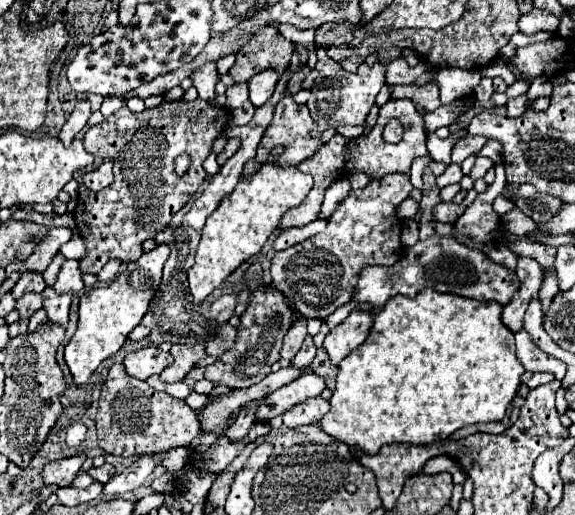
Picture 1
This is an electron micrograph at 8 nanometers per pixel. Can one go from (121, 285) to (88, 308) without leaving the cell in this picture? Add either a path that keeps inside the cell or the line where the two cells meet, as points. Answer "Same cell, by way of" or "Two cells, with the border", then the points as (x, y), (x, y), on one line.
Same cell, by way of (107, 297)

